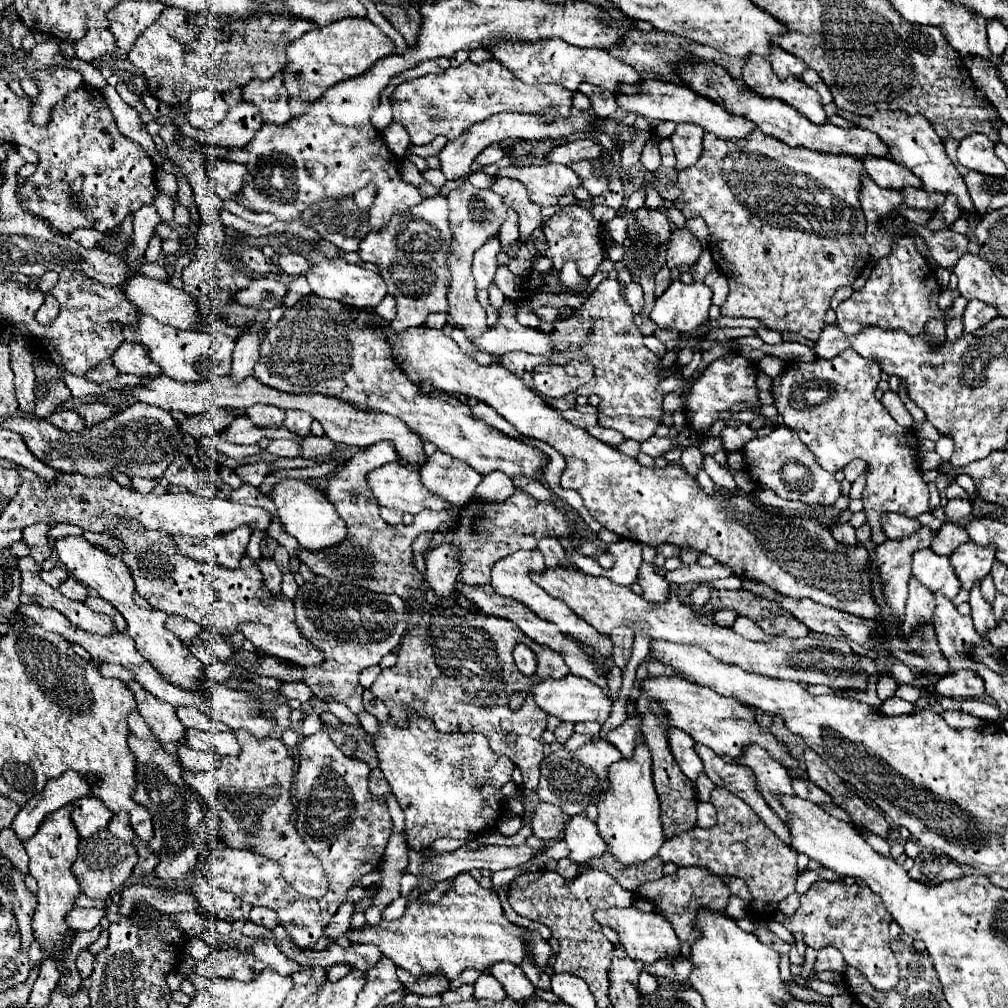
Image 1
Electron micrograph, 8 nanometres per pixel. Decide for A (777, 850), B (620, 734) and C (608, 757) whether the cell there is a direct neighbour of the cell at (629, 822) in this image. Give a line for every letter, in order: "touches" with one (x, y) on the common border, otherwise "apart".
A: touches (660, 847)
B: touches (634, 752)
C: touches (608, 779)

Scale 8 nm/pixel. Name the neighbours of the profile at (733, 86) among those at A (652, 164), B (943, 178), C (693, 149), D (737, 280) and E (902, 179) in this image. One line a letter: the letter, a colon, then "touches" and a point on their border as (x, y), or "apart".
A: apart
B: touches (878, 136)
C: apart
D: touches (806, 147)
E: touches (876, 156)

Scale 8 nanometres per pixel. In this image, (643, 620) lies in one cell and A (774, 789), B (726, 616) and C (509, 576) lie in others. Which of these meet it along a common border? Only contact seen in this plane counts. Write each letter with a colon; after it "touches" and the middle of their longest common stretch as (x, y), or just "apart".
A: apart
B: touches (719, 625)
C: touches (564, 602)

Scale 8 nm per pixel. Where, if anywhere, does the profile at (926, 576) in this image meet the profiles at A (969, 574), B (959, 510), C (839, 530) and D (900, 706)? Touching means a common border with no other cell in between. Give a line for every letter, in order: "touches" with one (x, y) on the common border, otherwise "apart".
A: touches (954, 572)
B: apart
C: apart
D: apart

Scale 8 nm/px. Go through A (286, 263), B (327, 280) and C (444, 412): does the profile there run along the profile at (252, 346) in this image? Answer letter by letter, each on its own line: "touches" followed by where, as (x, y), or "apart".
A: apart
B: apart
C: touches (258, 355)

